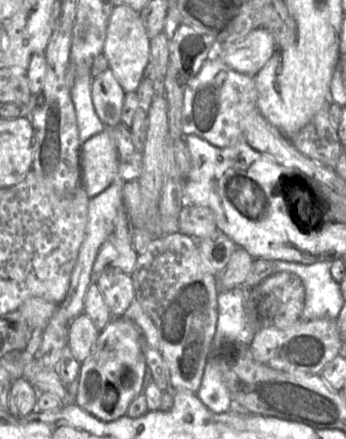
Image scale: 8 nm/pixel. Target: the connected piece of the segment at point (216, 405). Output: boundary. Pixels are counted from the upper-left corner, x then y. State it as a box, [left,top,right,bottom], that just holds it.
[196,360,234,414]

